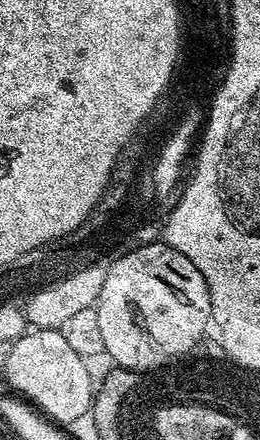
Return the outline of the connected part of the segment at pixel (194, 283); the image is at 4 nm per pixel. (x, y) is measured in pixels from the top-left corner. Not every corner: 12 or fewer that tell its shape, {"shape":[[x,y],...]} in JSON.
{"shape":[[170,245],[108,265],[96,308],[105,352],[134,370],[138,325],[168,356],[196,346],[206,289]]}

